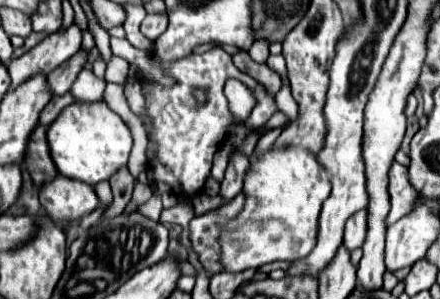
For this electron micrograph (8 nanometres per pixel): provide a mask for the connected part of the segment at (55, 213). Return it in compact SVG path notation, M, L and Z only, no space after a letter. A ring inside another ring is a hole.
M57 175L53 183L43 183L39 201L43 211L55 223L79 221L99 205L99 199L91 185L77 179L65 179L63 175Z

